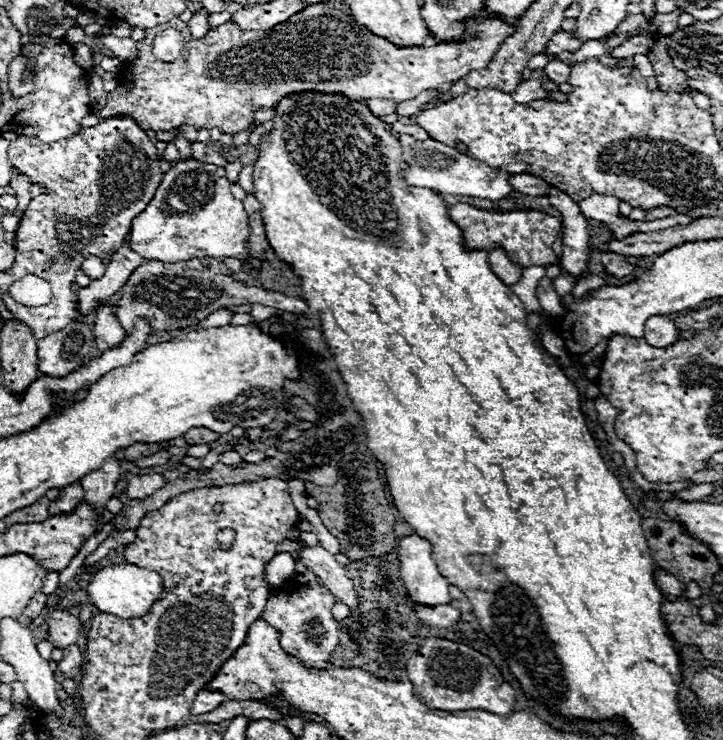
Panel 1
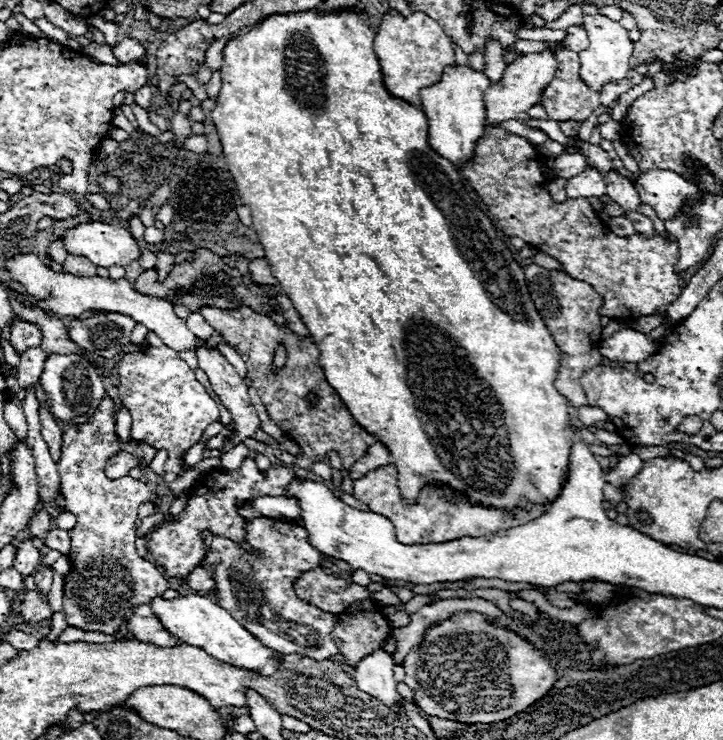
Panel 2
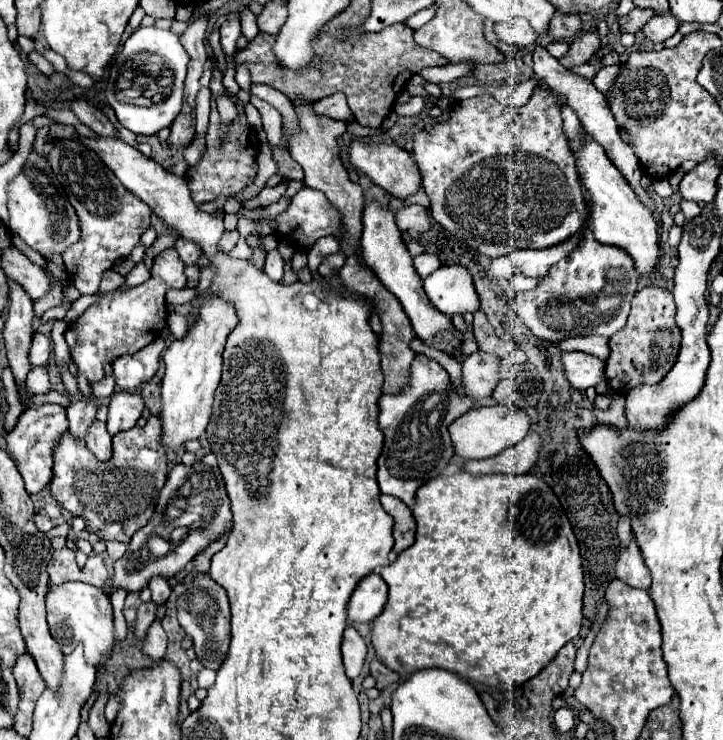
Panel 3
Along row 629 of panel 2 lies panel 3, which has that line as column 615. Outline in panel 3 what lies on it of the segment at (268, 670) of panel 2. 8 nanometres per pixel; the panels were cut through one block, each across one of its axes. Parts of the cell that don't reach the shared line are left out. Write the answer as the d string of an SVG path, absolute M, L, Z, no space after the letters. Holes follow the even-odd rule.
M562 106L562 122L564 122L564 134L576 158L576 170L580 174L580 182L590 196L588 222L596 240L602 244L614 244L618 248L624 248L634 258L640 276L650 272L658 264L660 256L658 232L656 232L658 222L654 220L652 212L648 212L648 208L644 208L644 204L636 200L632 186L628 184L628 180L624 180L624 176L620 176L620 170L612 164L612 160L608 160L604 148L600 148L600 144L596 144L596 140L592 140L592 136L584 132L572 108Z

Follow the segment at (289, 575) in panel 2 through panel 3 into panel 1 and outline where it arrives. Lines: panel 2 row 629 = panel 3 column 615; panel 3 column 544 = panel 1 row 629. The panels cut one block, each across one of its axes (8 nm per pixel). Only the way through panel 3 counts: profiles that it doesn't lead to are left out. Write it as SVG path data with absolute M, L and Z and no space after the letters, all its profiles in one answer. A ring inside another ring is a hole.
M308 570L306 574L292 576L276 594L270 596L260 620L276 628L280 646L286 654L294 656L308 668L326 668L334 648L340 642L340 624L330 614L334 604L336 598L330 590L326 590L322 580Z

